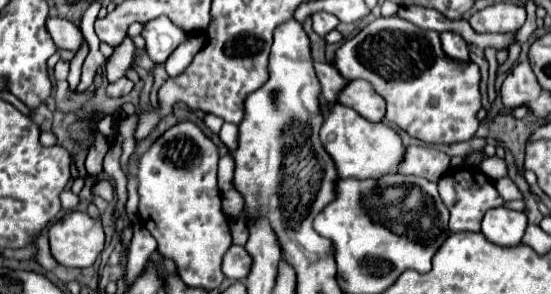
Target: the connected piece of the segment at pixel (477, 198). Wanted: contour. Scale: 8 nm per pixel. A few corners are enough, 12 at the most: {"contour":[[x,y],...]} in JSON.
{"contour":[[478,170],[438,182],[452,232],[480,232],[484,212],[504,204]]}

